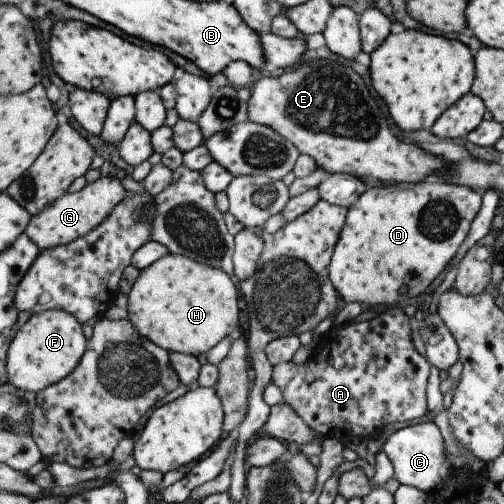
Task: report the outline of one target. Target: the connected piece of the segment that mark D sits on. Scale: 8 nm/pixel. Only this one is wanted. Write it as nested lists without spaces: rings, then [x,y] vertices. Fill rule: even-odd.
[[[439,180],[439,182],[417,182],[417,184],[393,184],[393,186],[377,184],[369,186],[368,190],[365,190],[361,196],[358,196],[355,203],[347,209],[343,228],[341,228],[339,232],[339,238],[337,238],[335,246],[333,246],[331,259],[327,266],[329,281],[333,289],[339,294],[339,298],[341,298],[345,304],[357,302],[369,306],[393,307],[393,304],[398,304],[398,306],[401,307],[406,304],[409,298],[420,297],[422,293],[426,295],[427,291],[425,290],[430,286],[431,282],[437,278],[437,274],[447,266],[447,262],[455,256],[457,248],[459,248],[463,240],[465,240],[465,235],[469,230],[471,221],[475,218],[480,208],[481,199],[482,196],[478,192],[473,192],[473,190],[463,188],[463,186],[443,184],[441,180]]]

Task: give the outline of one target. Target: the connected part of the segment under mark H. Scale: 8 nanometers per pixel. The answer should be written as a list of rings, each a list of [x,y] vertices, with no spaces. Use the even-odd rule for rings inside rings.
[[[170,253],[139,270],[139,275],[127,294],[125,309],[127,310],[126,320],[137,334],[165,351],[187,356],[205,355],[205,352],[238,327],[237,290],[231,278],[219,268],[211,268],[207,264]]]

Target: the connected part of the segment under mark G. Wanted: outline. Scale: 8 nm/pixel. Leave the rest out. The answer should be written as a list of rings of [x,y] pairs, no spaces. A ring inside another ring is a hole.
[[[99,177],[95,182],[85,184],[77,192],[65,192],[63,196],[53,200],[49,206],[45,206],[39,214],[31,216],[25,226],[24,234],[37,246],[38,250],[69,244],[69,242],[85,236],[99,222],[103,222],[105,216],[123,200],[125,192],[120,180]]]

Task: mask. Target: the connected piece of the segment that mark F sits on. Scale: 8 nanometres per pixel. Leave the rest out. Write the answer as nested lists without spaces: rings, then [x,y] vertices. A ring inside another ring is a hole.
[[[49,310],[31,317],[15,332],[6,353],[6,382],[15,390],[40,392],[69,375],[85,352],[82,324],[61,310]]]

